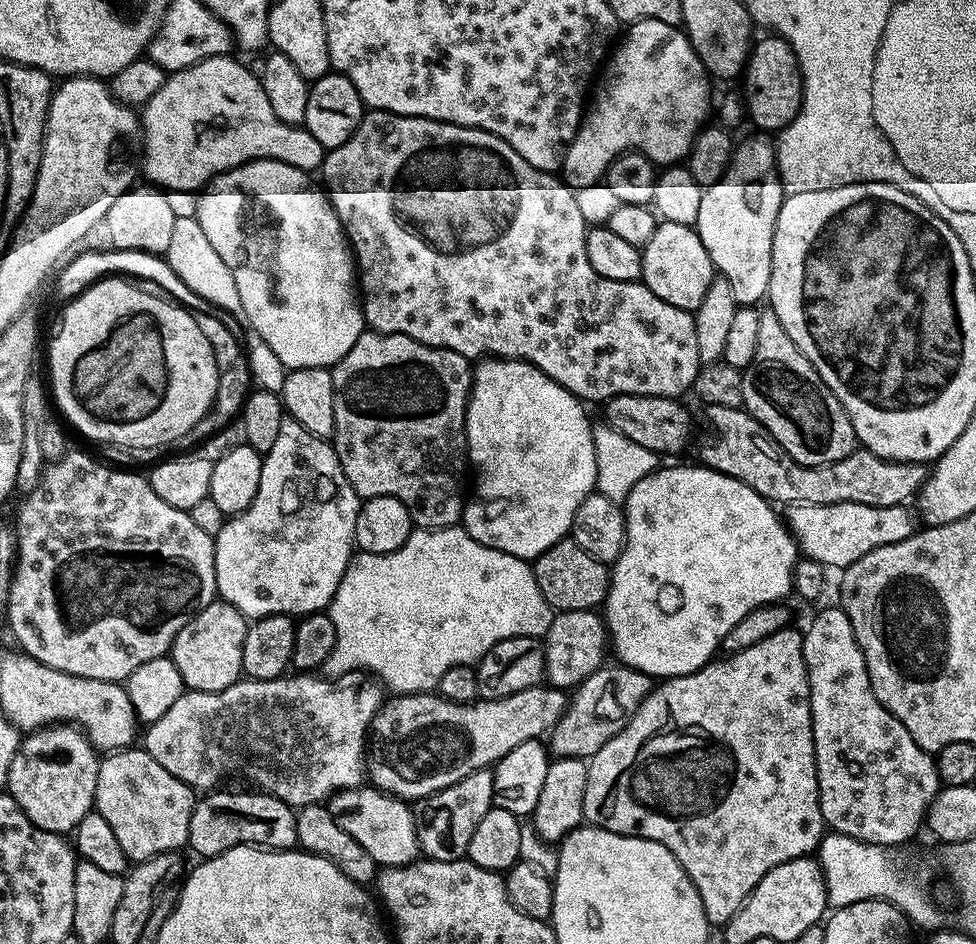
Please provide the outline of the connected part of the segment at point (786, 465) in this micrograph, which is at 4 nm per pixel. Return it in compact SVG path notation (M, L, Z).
M709 404L703 411L709 432L700 444L699 463L730 478L738 478L738 482L746 482L750 490L762 494L762 498L776 506L838 502L858 502L883 508L907 505L920 493L920 487L928 478L929 469L923 464L883 460L863 450L851 452L846 458L829 464L799 464L782 450L777 440L762 431L760 423L743 407Z

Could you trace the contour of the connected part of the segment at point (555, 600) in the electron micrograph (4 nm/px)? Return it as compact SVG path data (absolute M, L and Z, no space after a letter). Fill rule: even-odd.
M565 538L550 546L535 560L531 561L532 573L538 582L538 590L542 590L542 598L556 612L570 610L599 609L608 596L608 587L612 581L610 568L605 561L594 558L578 546L578 542Z

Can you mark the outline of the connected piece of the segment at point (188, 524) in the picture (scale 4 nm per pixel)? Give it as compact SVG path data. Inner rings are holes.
M69 450L58 461L49 463L43 469L40 480L34 487L27 489L24 501L16 512L16 558L12 569L12 585L8 587L8 624L12 627L12 636L21 644L27 655L38 662L50 666L54 670L62 670L66 674L74 674L82 678L98 678L99 680L127 681L128 676L142 662L150 662L150 658L165 655L171 649L174 638L190 618L217 599L216 590L216 541L194 523L191 511L170 506L170 502L162 502L158 494L150 486L147 475L139 476L136 472L119 472L116 468L107 468L100 460L87 456L84 452Z

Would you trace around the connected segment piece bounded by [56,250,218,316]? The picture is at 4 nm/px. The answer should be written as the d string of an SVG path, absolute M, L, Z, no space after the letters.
M107 251L108 252L84 252L81 256L73 255L71 259L59 269L59 272L61 272L60 277L56 280L57 294L64 296L63 298L79 296L80 293L88 289L91 284L95 284L97 280L103 280L111 277L113 274L123 274L125 277L135 278L137 281L149 280L150 283L157 284L157 286L161 288L157 289L162 293L165 300L170 300L179 306L179 308L186 309L188 312L191 312L193 316L197 316L198 314L217 315L218 309L214 307L213 304L206 302L206 298L194 294L194 290L190 290L190 286L186 286L186 282L182 282L182 278L178 278L178 274L174 274L174 270L168 265L167 259L150 252Z

